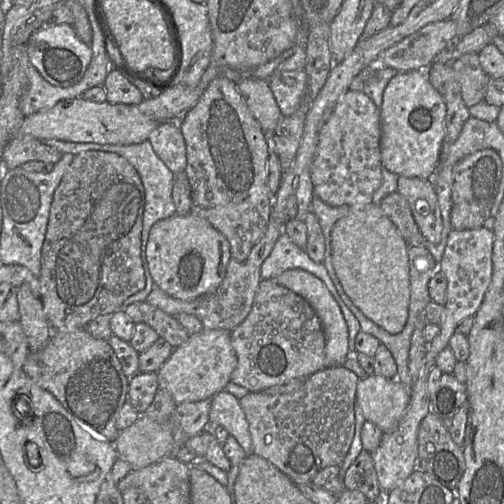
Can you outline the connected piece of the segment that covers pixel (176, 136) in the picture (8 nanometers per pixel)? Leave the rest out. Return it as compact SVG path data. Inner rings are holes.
M164 121L152 130L148 138L154 152L174 174L186 168L186 144L178 121Z

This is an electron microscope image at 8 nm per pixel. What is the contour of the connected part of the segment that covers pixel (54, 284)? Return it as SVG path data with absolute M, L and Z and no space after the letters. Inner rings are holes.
M90 150L76 154L73 161L66 169L59 185L54 191L46 235L41 253L40 299L43 304L45 316L53 332L71 332L86 325L97 316L113 314L121 311L121 307L128 297L144 288L146 277L141 258L143 213L145 205L145 191L136 169L124 157L111 152Z

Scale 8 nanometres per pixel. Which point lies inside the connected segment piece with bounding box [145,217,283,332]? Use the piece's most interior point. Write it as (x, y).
(225, 307)

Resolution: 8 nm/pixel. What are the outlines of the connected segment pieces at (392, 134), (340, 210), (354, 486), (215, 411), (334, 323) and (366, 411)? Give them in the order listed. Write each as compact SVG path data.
M428 69L400 71L388 83L380 110L382 166L406 177L431 179L445 133L446 104L431 85Z
M313 195L311 211L318 218L324 240L325 240L325 257L323 264L343 302L348 308L353 304L349 300L349 296L345 293L338 277L335 274L332 265L332 249L331 249L331 229L335 222L349 213L350 207L347 205L331 206L323 202L319 197Z
M362 450L344 475L344 489L364 494L369 502L382 498L377 473L369 452Z
M226 389L211 398L209 422L210 425L223 426L229 435L237 440L246 455L253 453L245 413L240 406L239 399Z
M290 269L273 278L279 285L288 288L304 298L319 317L325 334L326 366L341 366L348 356L348 327L342 311L322 280L302 269Z
M369 375L358 380L356 400L365 420L386 433L397 427L410 402L410 392L397 379Z

